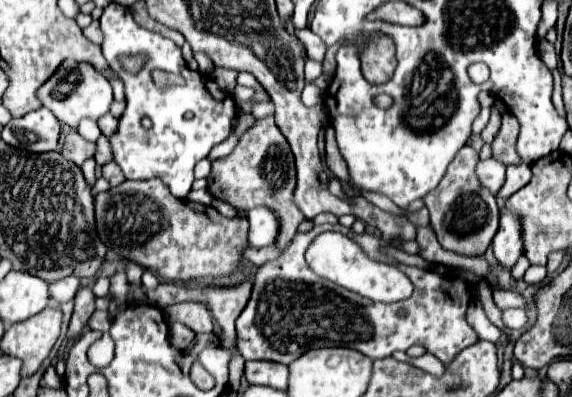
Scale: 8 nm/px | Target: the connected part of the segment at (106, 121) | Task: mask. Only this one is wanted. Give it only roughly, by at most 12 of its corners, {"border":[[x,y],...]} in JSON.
{"border":[[112,114],[100,118],[100,130],[106,138],[118,130],[118,120]]}

